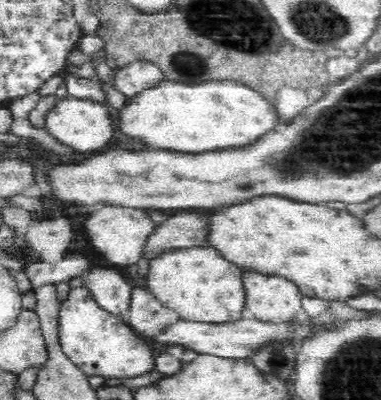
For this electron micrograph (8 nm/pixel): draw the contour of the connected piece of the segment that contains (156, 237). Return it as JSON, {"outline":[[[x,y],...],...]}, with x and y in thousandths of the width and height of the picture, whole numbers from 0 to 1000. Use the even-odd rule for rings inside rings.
{"outline":[[[480,530],[438,545],[391,590],[378,635],[394,645],[446,625],[538,618],[556,578],[556,545],[538,533]]]}

